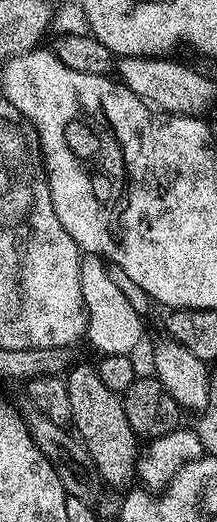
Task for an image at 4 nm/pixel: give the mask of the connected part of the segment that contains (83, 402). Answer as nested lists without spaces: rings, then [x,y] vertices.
[[[93,362],[76,365],[74,363],[65,372],[64,378],[68,389],[68,401],[72,405],[70,423],[77,438],[85,442],[86,452],[92,457],[99,480],[103,484],[106,482],[114,487],[125,488],[125,483],[136,473],[140,440],[135,435],[132,425],[128,425],[128,417],[124,413],[119,392],[108,389],[108,385],[100,381],[100,373]]]

